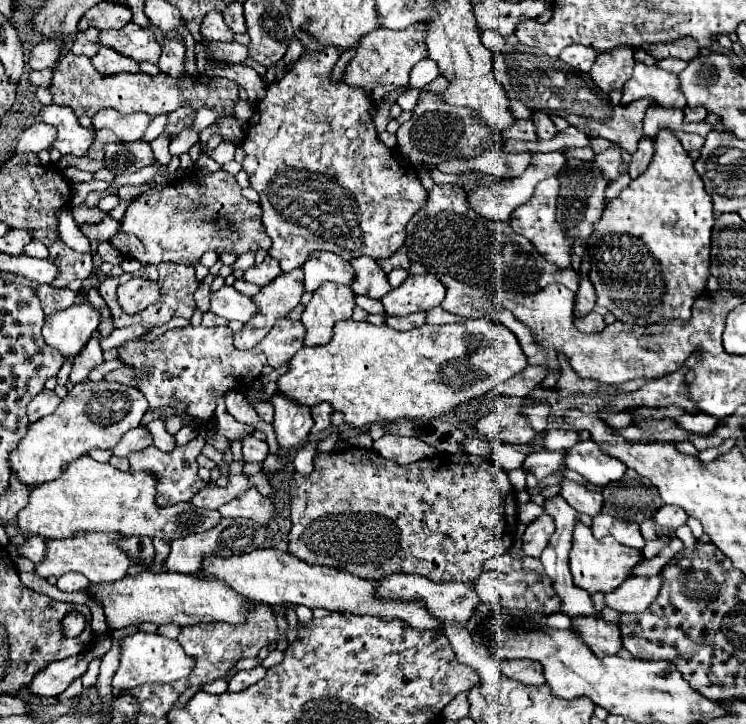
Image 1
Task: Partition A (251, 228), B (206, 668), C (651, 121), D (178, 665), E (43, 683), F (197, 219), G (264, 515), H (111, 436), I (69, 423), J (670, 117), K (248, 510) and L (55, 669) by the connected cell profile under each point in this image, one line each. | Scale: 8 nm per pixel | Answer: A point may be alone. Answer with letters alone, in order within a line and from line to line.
A F
B
C J
D
E L
G K
H I

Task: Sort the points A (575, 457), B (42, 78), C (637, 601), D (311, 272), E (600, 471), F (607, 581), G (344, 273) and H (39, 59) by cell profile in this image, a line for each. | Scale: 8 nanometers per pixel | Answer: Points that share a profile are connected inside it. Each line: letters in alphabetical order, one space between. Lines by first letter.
A E
B
C
D G
F
H

